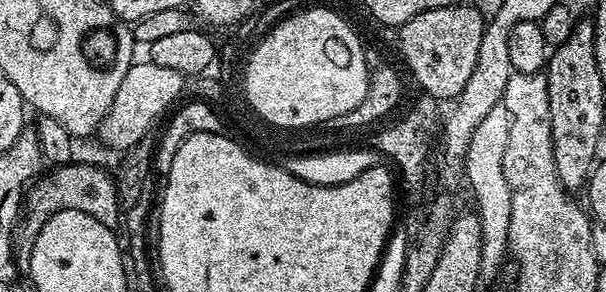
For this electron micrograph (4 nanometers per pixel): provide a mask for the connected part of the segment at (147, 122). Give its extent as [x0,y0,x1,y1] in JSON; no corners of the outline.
[95,62,187,154]

